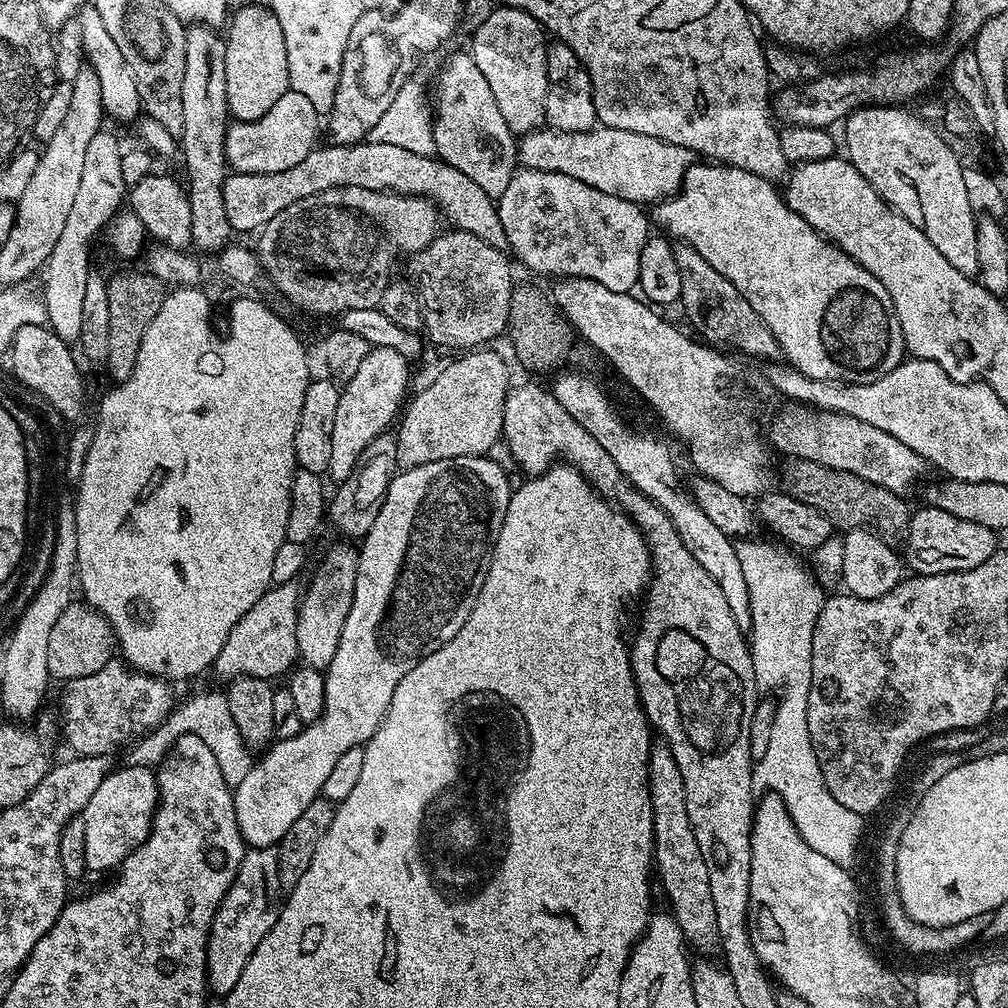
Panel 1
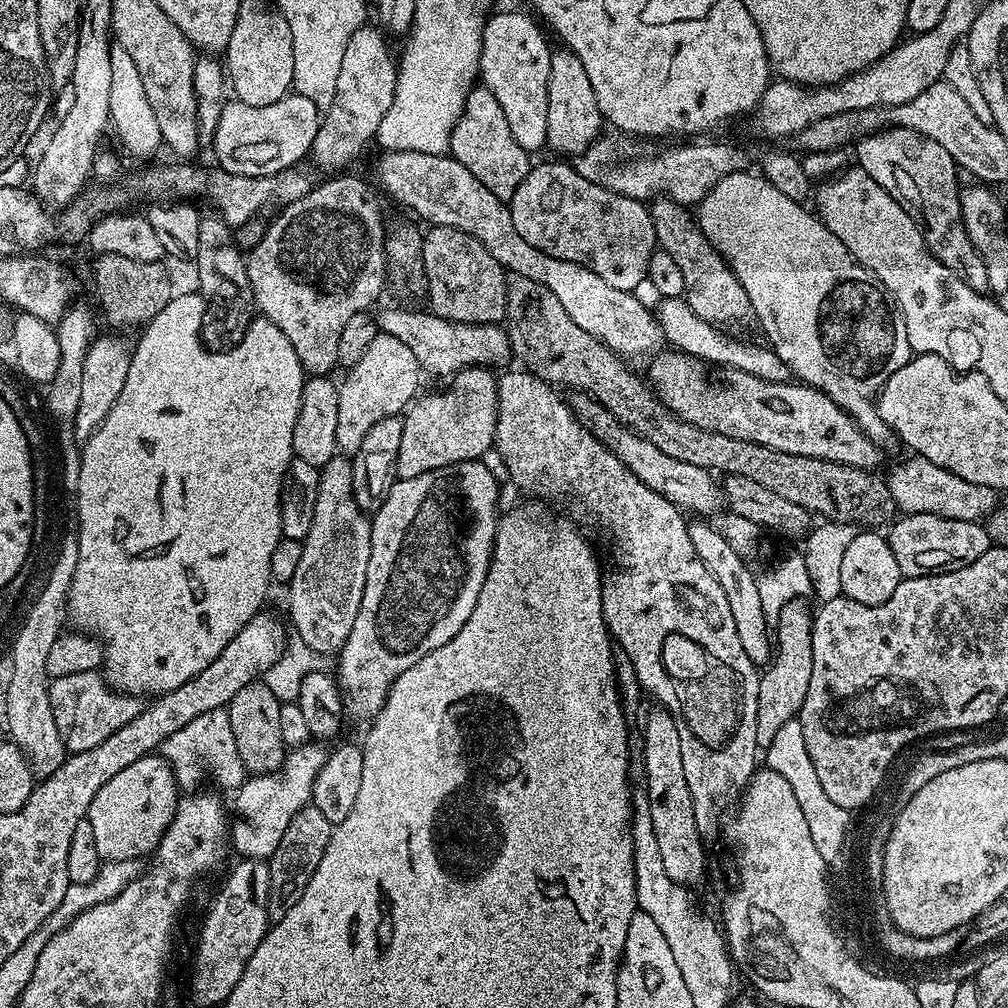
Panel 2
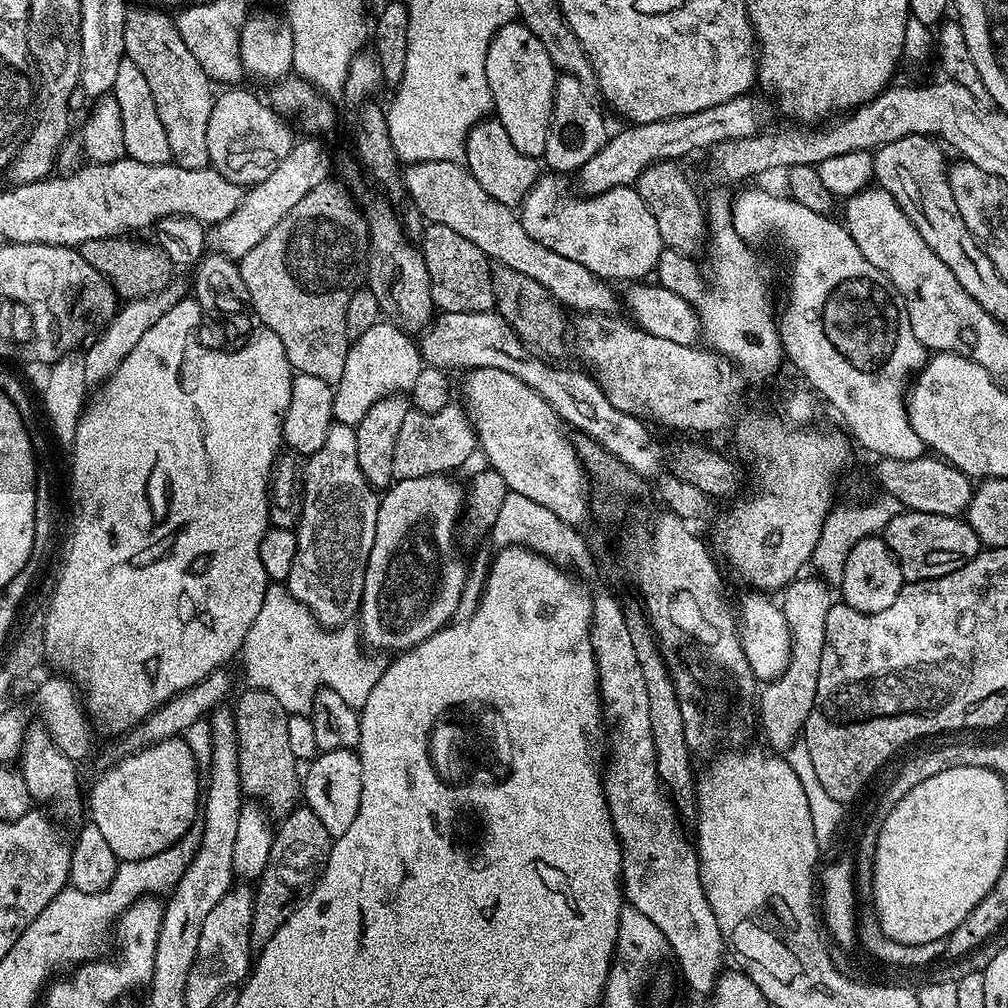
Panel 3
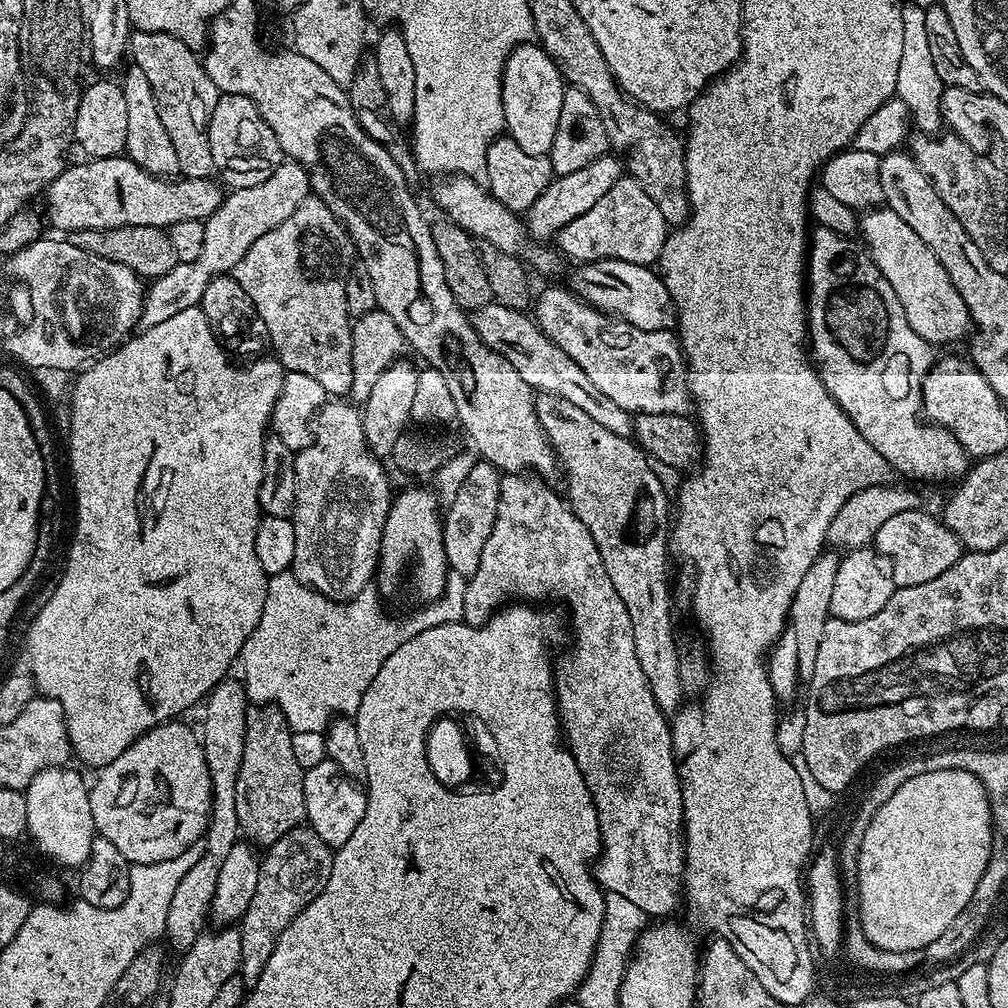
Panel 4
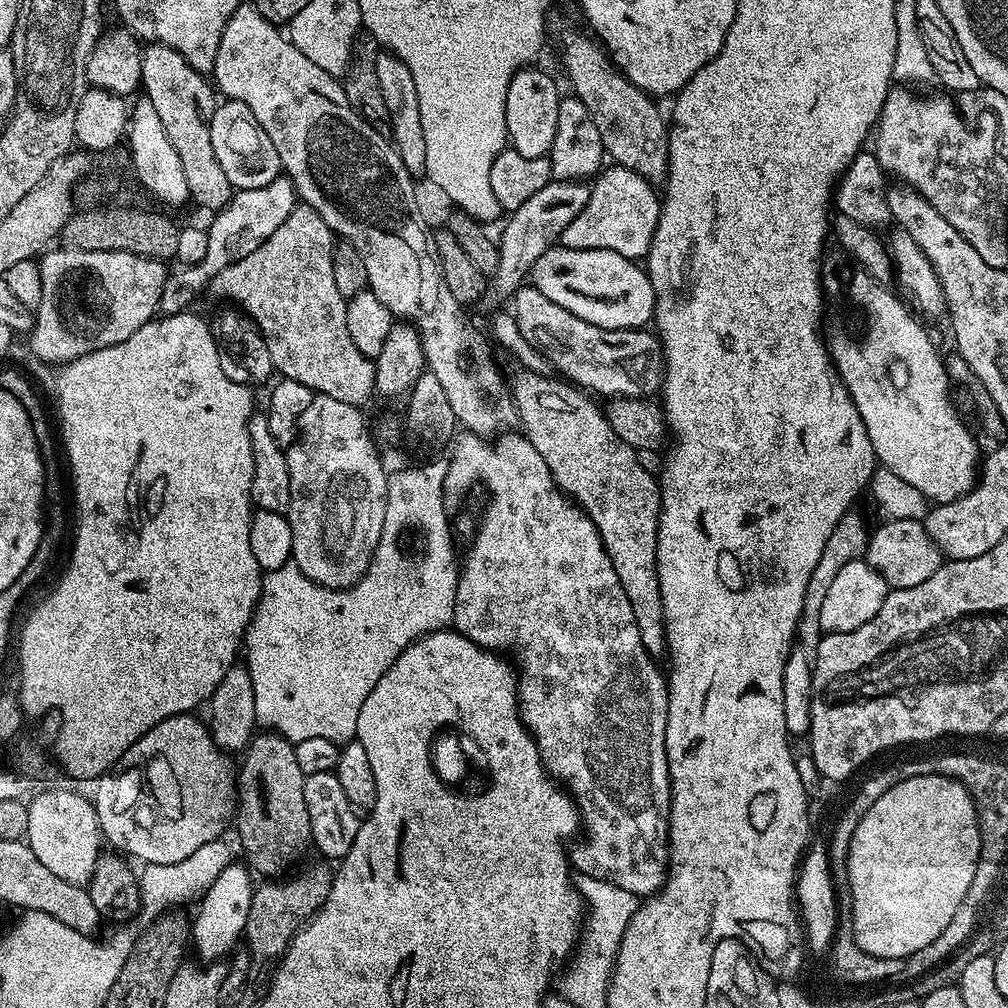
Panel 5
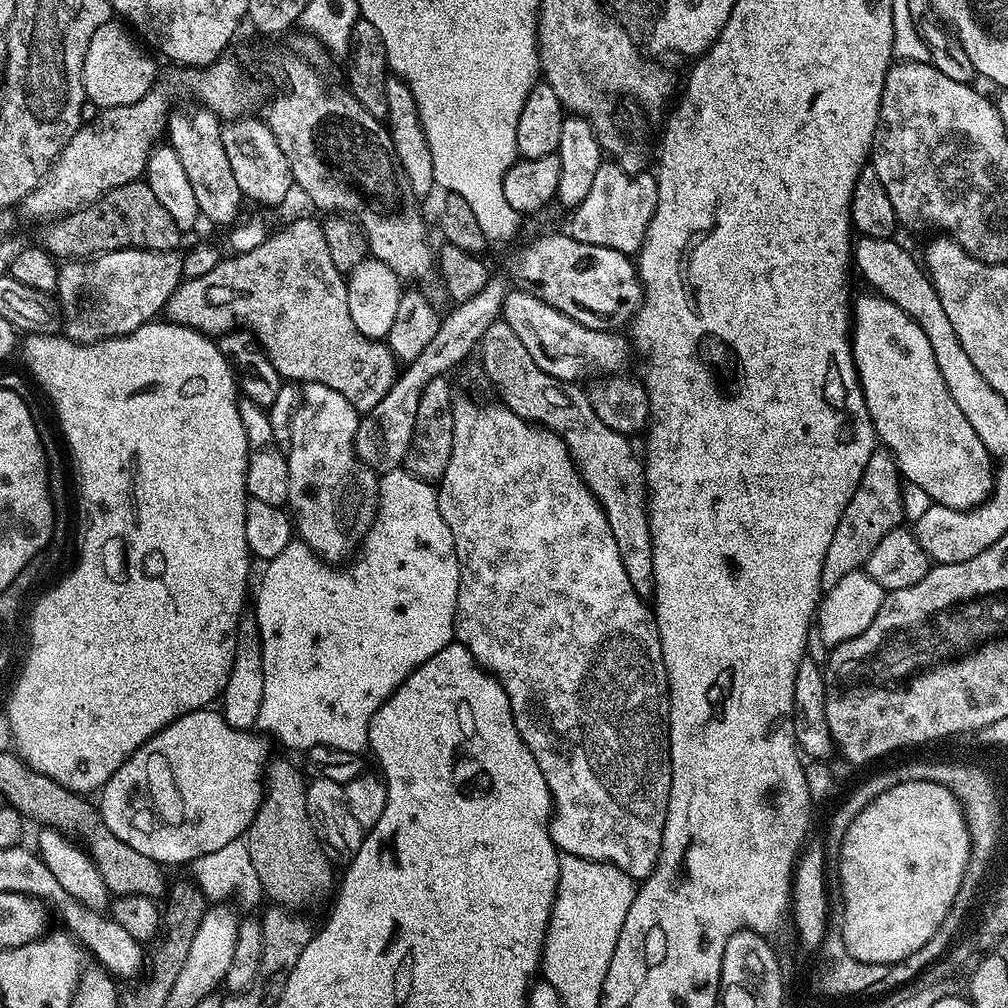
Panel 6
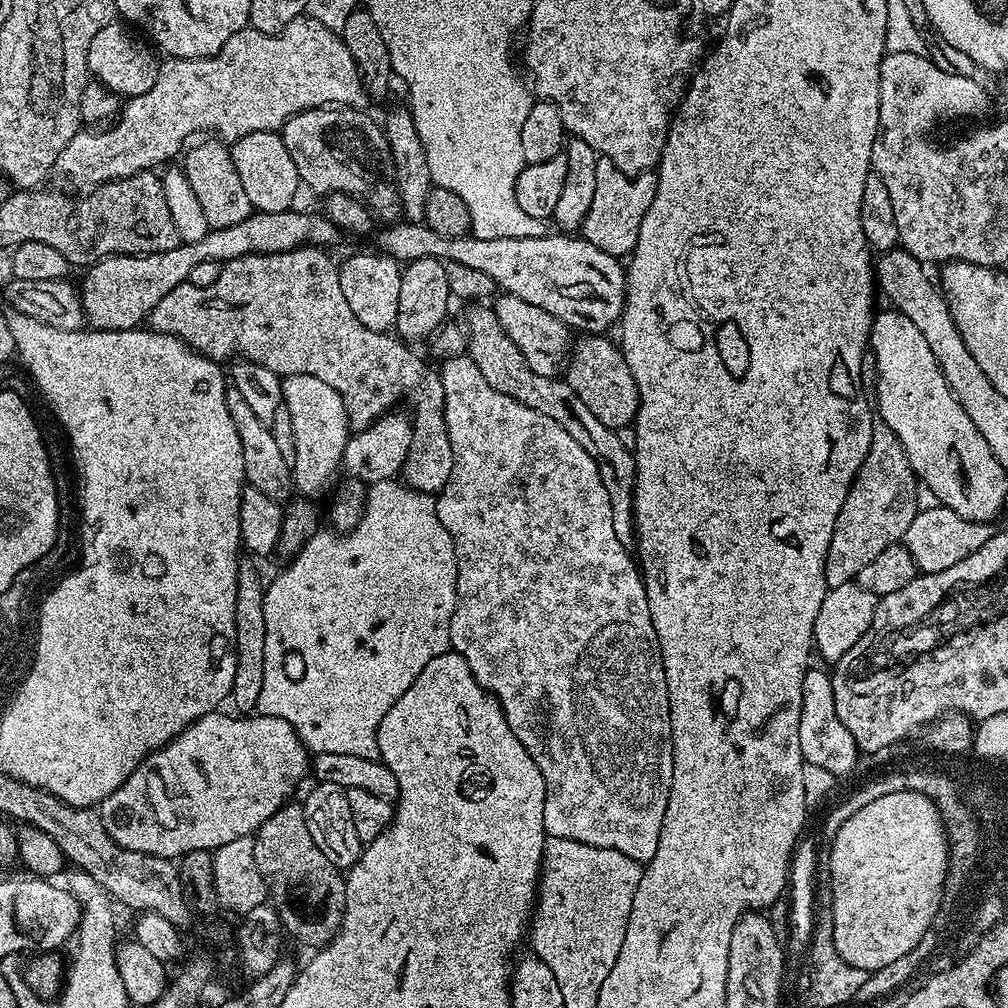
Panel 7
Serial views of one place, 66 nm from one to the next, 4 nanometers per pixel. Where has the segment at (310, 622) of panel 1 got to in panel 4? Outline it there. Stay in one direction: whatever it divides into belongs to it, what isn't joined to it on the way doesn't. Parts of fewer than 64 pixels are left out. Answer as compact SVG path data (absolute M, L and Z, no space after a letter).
M328 402L321 408L314 421L314 435L312 444L306 446L306 450L296 453L296 505L291 514L292 525L294 526L294 562L291 571L307 588L313 588L318 594L322 594L331 600L347 602L360 592L365 591L373 583L376 566L380 563L380 543L382 542L382 530L388 517L389 507L394 499L394 492L388 489L388 476L384 473L384 468L379 459L372 455L368 449L368 443L362 430L362 418L357 409L352 409L351 403L348 402Z

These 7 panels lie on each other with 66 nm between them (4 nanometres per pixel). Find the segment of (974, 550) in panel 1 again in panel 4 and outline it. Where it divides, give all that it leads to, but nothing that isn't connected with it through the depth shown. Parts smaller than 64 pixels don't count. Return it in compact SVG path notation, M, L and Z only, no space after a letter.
M919 507L895 514L879 527L874 547L890 562L892 577L897 588L922 586L930 578L938 578L942 570L950 570L962 555L960 540L944 525L939 515L931 516Z

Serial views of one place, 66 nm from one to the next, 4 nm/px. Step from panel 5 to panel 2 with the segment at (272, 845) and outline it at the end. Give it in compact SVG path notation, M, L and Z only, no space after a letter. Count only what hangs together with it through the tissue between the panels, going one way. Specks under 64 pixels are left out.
M253 682L242 686L242 690L234 694L234 698L227 706L237 752L248 774L277 772L282 766L286 749L282 742L282 729L278 718L281 703L274 690L270 690L270 686L262 682Z

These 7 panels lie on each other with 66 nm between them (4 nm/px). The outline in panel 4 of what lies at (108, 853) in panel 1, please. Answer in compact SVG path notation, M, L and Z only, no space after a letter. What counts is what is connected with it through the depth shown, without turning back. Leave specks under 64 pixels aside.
M184 722L160 724L143 732L91 781L89 798L96 832L110 838L129 865L178 858L208 831L212 783L204 746L197 733L180 723Z

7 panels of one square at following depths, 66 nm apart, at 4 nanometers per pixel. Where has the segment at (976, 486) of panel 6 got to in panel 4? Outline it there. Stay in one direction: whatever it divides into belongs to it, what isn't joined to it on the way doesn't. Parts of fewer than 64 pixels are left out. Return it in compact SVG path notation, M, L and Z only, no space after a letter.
M817 227L811 233L810 251L806 257L806 340L810 345L811 363L819 374L820 381L823 382L826 390L834 398L834 402L838 402L838 406L848 415L850 422L854 422L858 434L862 434L862 438L866 438L866 442L870 442L870 446L874 446L874 450L878 450L878 454L882 454L882 458L886 458L886 462L890 462L893 473L900 475L901 472L902 475L909 476L912 480L959 481L970 467L968 451L956 441L954 434L950 434L944 428L937 428L931 422L925 422L921 416L924 377L934 367L934 360L932 361L933 345L925 342L918 334L914 334L914 330L910 330L910 322L906 322L906 310L902 310L902 302L898 302L898 294L894 294L894 286L890 286L890 282L886 282L886 278L880 273L878 266L867 251L856 252L852 243L853 241L849 237L839 236L822 227Z

